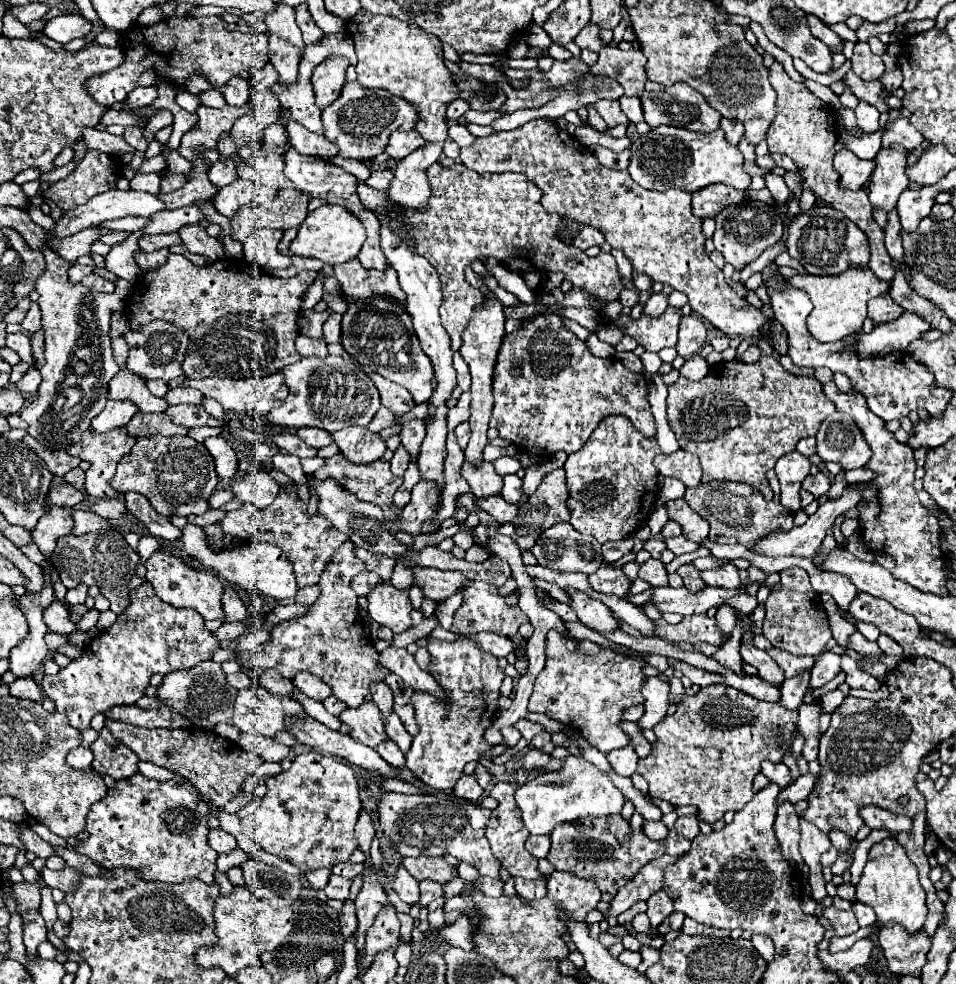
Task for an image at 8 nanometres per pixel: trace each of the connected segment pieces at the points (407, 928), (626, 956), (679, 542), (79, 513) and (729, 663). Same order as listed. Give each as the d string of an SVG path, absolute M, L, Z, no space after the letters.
M397 914L399 922L401 922L401 940L409 940L411 938L411 930L413 930L413 918L409 914Z
M623 950L619 954L619 962L625 964L625 966L631 966L631 968L637 968L641 964L641 954L639 952L631 952L631 950Z
M677 536L677 538L669 538L669 540L665 540L665 544L667 544L667 548L673 552L673 554L685 554L685 552L695 552L697 548L699 548L699 544L697 542L691 542L691 540L687 540L685 536Z
M73 508L73 534L85 534L85 532L103 530L103 528L111 528L111 522L97 516L95 512Z
M735 628L733 634L731 634L731 638L727 640L727 644L723 644L723 648L713 654L713 658L715 658L719 664L727 666L729 670L735 670L735 674L749 676L749 674L745 674L745 670L743 670L743 662L741 662L741 658L739 658L739 646L741 646L741 634L737 634L737 628Z

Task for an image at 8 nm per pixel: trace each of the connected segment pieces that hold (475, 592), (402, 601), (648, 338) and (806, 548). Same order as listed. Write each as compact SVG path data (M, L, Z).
M471 582L471 586L467 586L463 592L463 604L457 608L457 612L453 616L451 630L461 636L469 636L469 634L487 630L487 632L495 632L499 636L511 638L517 634L519 626L525 622L527 622L527 614L519 606L515 606L515 608L507 606L505 596L499 594L499 588L491 588L491 584L483 584L483 582Z
M389 580L379 582L367 594L367 610L371 618L381 624L389 626L393 632L403 632L411 628L411 600L409 590L395 588Z
M669 306L655 320L651 320L647 316L641 316L639 320L631 320L631 316L619 316L615 324L625 328L627 334L635 336L645 350L659 352L661 348L677 344L679 318L681 318L681 310Z
M845 490L837 500L827 500L827 502L823 502L823 504L819 506L819 510L817 510L815 514L811 514L809 520L807 520L803 526L793 526L791 530L781 530L781 528L779 528L779 530L771 532L765 540L759 540L759 542L751 548L751 552L761 554L761 556L773 556L773 558L777 558L777 556L813 558L815 552L817 552L817 548L821 546L827 530L833 526L835 518L837 518L839 514L843 514L845 510L855 508L855 504L857 504L859 500L861 500L861 494L859 494L857 490Z

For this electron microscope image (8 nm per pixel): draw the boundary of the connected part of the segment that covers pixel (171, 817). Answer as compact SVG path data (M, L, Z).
M137 772L131 778L117 780L117 784L107 790L107 796L89 810L85 828L89 832L89 838L79 842L75 846L75 852L89 856L105 868L133 868L135 872L139 872L139 876L143 876L143 880L179 884L183 880L197 878L205 884L213 884L217 872L217 852L207 844L207 818L209 808L199 800L197 790L191 784L177 784L173 780L159 782Z

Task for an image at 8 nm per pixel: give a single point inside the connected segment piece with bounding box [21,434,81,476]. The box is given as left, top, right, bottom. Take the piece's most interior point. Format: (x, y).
(59, 463)

